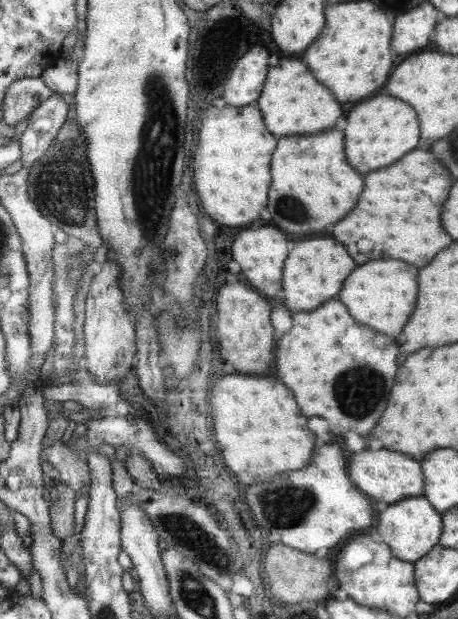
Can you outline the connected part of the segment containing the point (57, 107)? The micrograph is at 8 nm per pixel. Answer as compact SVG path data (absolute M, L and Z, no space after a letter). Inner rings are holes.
M53 93L32 114L21 138L24 150L23 166L31 170L35 168L66 123L67 112L69 112L67 103L61 99L59 93Z

